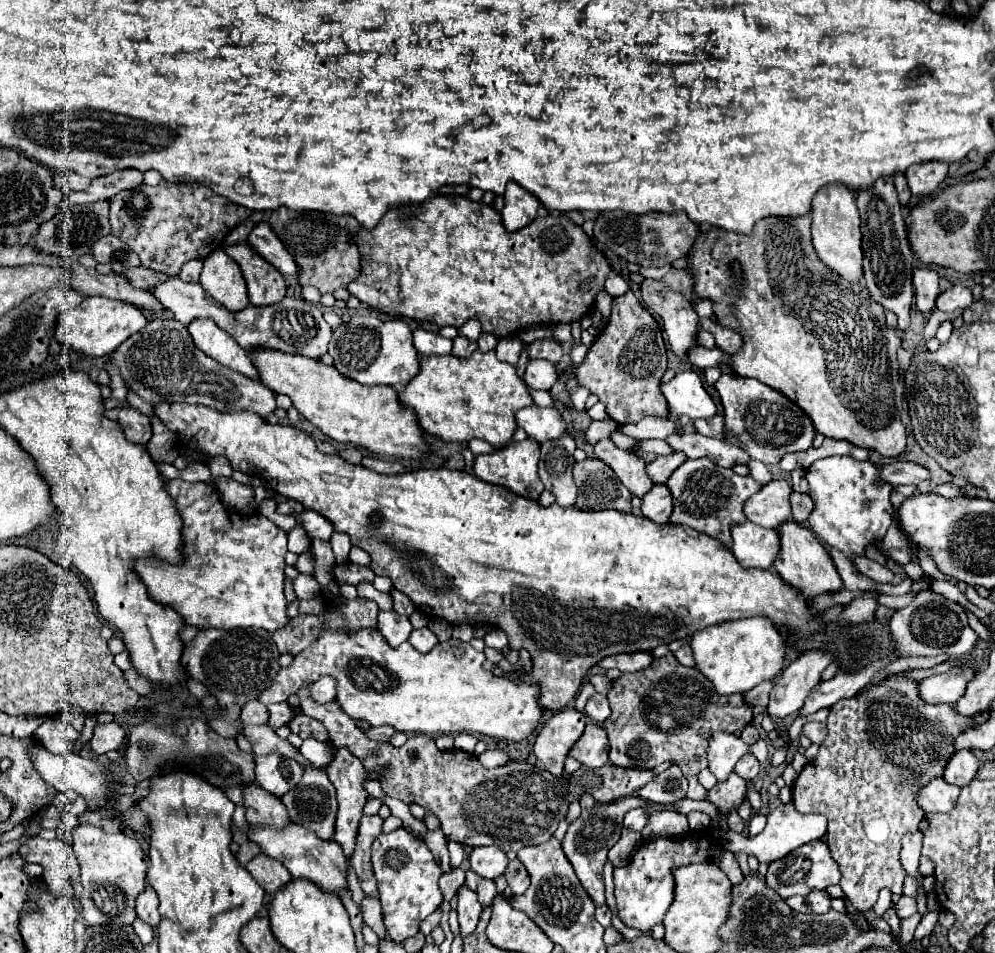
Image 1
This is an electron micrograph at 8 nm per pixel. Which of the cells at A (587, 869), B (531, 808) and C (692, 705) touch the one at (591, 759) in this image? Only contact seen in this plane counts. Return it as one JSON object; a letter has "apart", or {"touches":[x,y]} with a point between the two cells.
{"A":"apart","B":{"touches":[594,768]},"C":{"touches":[608,741]}}

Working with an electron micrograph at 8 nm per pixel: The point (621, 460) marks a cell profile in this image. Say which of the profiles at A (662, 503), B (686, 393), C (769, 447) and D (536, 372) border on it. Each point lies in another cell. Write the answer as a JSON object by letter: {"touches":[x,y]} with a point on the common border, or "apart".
{"A":{"touches":[648,491]},"B":"apart","C":"apart","D":"apart"}

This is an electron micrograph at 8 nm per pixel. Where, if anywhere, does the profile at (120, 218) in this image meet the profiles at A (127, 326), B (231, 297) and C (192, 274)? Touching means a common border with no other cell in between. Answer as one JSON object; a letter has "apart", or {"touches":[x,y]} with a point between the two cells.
{"A":"apart","B":{"touches":[212,251]},"C":{"touches":[186,262]}}

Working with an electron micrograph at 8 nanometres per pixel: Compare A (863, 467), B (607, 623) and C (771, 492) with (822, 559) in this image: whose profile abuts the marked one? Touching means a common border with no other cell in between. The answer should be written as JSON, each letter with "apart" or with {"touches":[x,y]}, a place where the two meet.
{"A":{"touches":[816,535]},"B":{"touches":[790,585]},"C":{"touches":[785,522]}}

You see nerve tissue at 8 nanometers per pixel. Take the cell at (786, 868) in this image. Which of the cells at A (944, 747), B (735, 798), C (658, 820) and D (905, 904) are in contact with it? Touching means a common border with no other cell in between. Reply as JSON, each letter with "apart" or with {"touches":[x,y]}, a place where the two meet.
{"A":{"touches":[835,861]},"B":"apart","C":"apart","D":"apart"}

